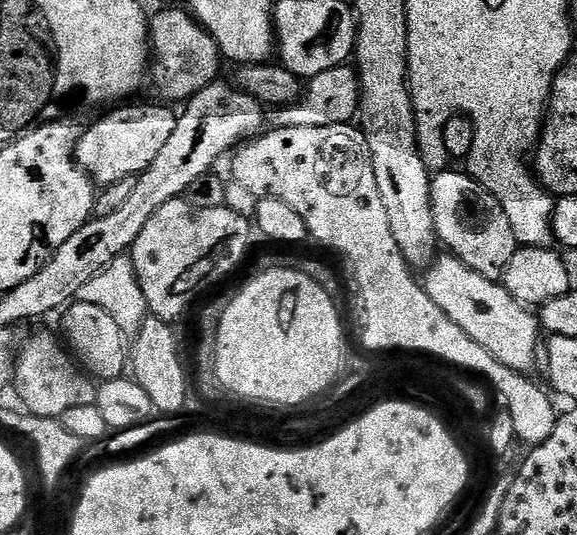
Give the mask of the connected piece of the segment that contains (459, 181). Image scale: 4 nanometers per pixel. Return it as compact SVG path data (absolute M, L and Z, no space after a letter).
M434 172L429 182L438 242L444 248L446 245L449 248L446 250L471 267L471 271L479 271L479 275L500 282L504 278L507 263L511 263L511 255L515 255L519 247L515 231L511 231L511 223L503 207L499 207L499 199L495 199L495 195L488 193L468 172L449 172Z

